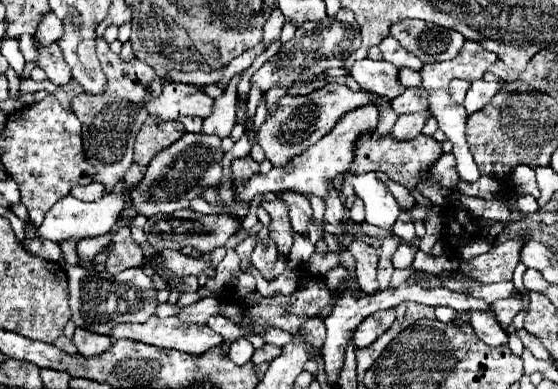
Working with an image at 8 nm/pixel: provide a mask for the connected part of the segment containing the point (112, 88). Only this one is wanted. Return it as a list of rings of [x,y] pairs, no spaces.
[[[96,38],[96,54],[98,54],[102,70],[106,74],[106,90],[100,94],[88,94],[88,92],[74,94],[72,102],[70,102],[70,110],[82,122],[84,156],[96,168],[96,174],[92,180],[104,184],[104,188],[106,188],[104,194],[110,194],[114,190],[114,186],[124,180],[126,172],[134,164],[132,144],[134,144],[138,130],[142,128],[142,124],[148,118],[146,110],[140,108],[140,102],[142,102],[142,98],[146,98],[150,94],[158,94],[158,90],[162,88],[162,82],[148,64],[144,64],[140,60],[122,62],[118,58],[118,54],[114,54],[110,50],[110,46],[104,38]]]

